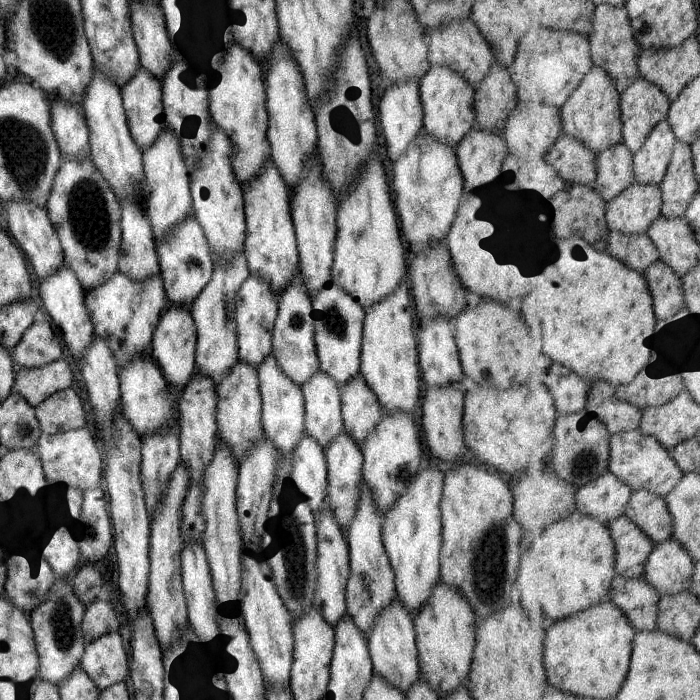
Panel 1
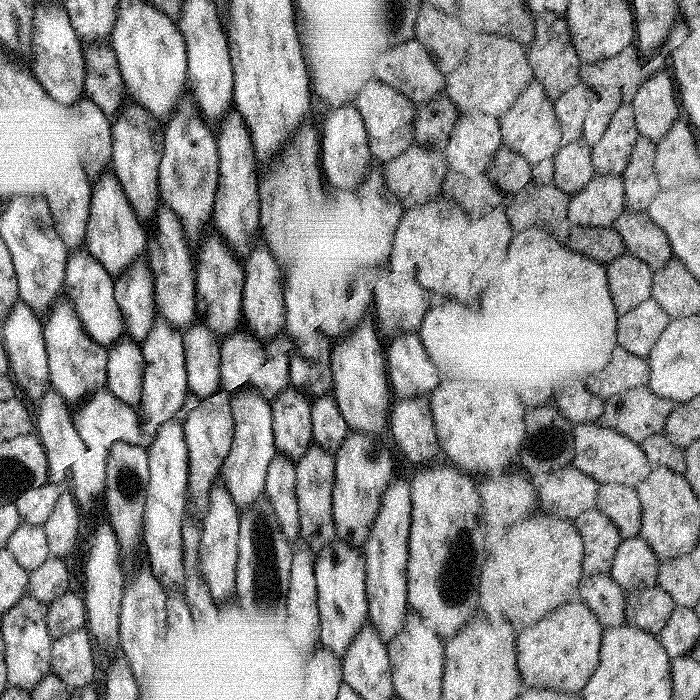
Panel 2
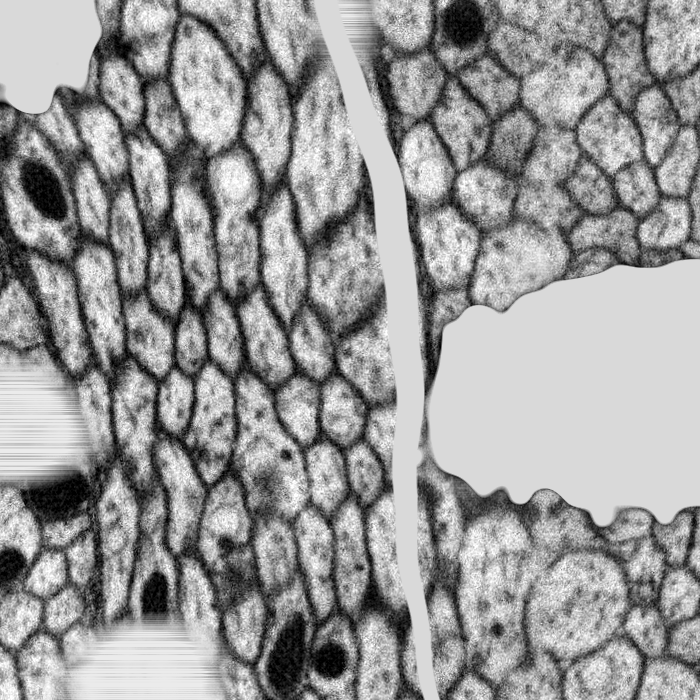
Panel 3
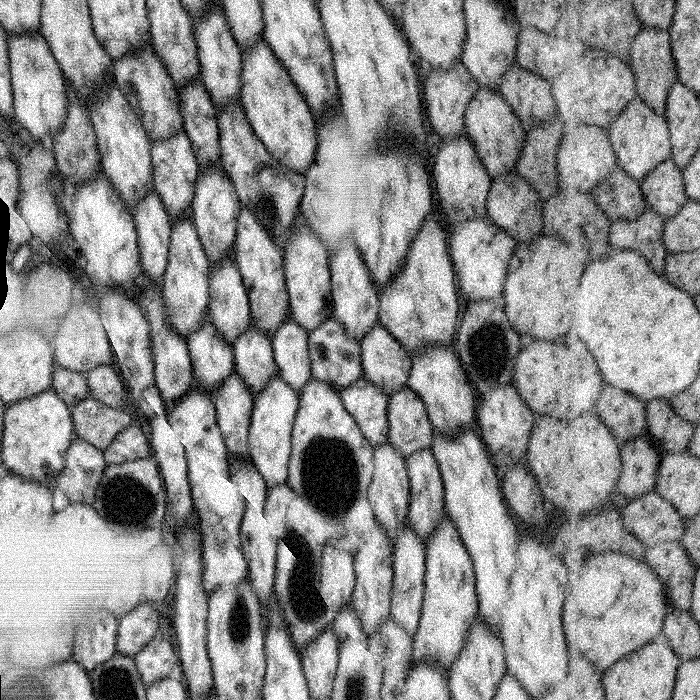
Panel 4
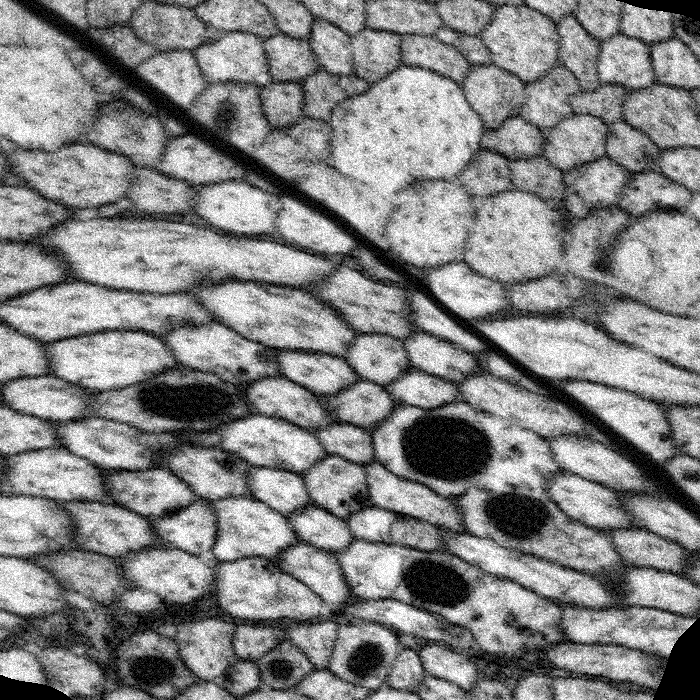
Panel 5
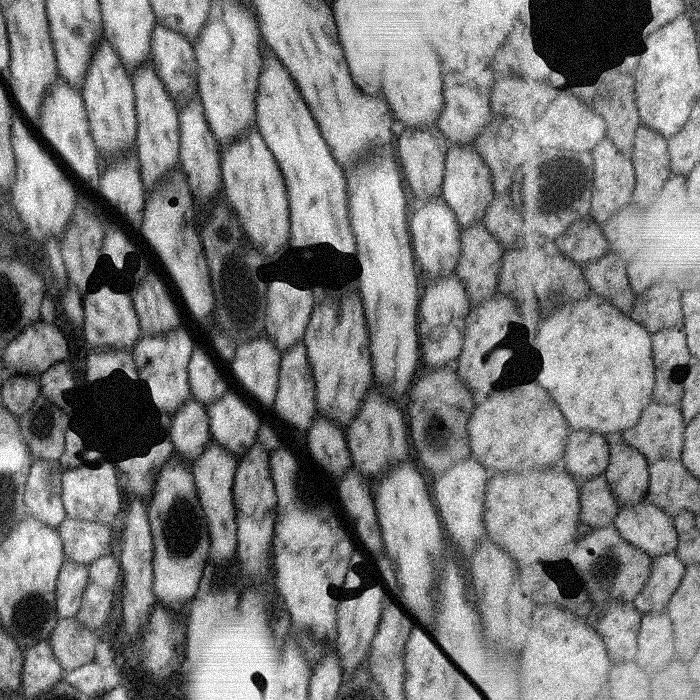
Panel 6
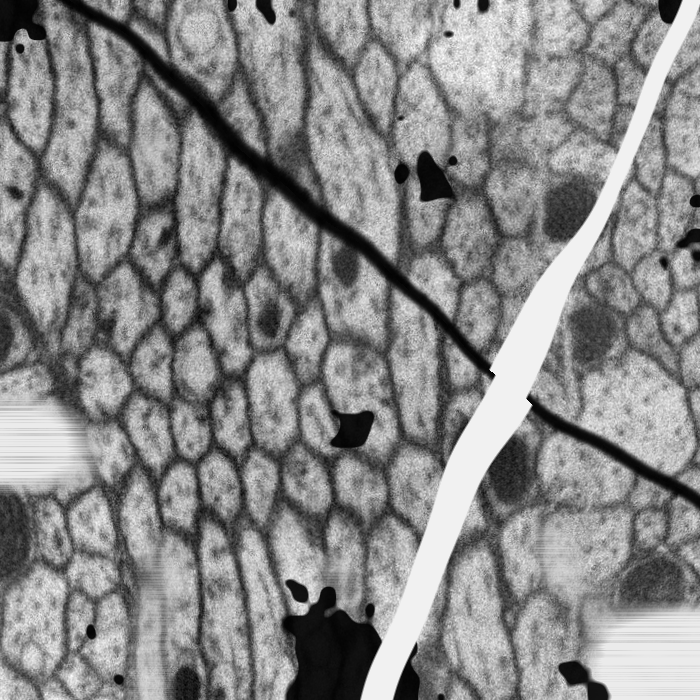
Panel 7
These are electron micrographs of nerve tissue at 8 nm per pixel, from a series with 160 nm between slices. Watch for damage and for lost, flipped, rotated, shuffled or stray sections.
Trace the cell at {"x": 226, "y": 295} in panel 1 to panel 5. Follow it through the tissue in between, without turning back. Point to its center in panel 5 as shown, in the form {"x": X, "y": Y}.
{"x": 401, "y": 496}

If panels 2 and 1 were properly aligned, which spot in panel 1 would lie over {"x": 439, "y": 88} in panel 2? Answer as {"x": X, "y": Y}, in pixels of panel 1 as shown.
{"x": 499, "y": 89}

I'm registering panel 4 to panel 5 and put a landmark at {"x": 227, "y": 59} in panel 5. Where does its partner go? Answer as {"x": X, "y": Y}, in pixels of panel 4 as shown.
{"x": 646, "y": 145}

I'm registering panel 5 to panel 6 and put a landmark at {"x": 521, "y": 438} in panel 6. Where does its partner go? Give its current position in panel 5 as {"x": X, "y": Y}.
{"x": 457, "y": 226}

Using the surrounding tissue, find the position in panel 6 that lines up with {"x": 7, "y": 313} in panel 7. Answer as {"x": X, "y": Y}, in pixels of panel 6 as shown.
{"x": 12, "y": 292}

